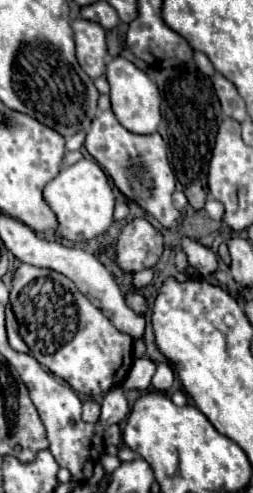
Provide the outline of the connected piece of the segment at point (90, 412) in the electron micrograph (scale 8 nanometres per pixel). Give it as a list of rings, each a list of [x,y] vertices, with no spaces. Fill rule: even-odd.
[[[91,398],[83,400],[83,420],[85,422],[97,422],[99,412],[101,412],[101,406],[95,400],[91,400]]]

